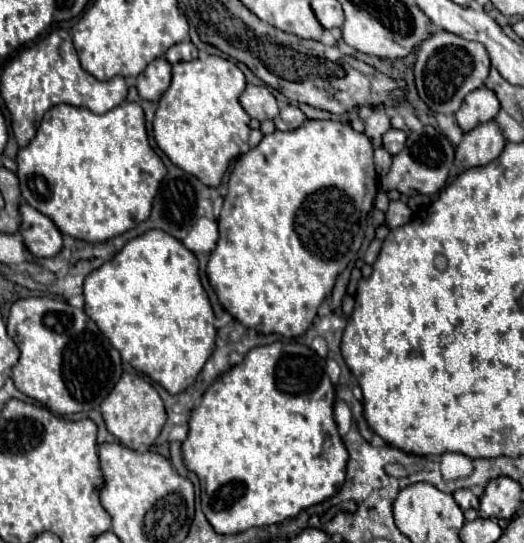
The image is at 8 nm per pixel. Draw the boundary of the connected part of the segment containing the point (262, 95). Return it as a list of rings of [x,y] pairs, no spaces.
[[[247,84],[245,92],[241,94],[241,106],[251,118],[257,118],[259,122],[263,120],[273,120],[279,114],[279,106],[275,96],[265,88],[265,86],[253,86]]]

